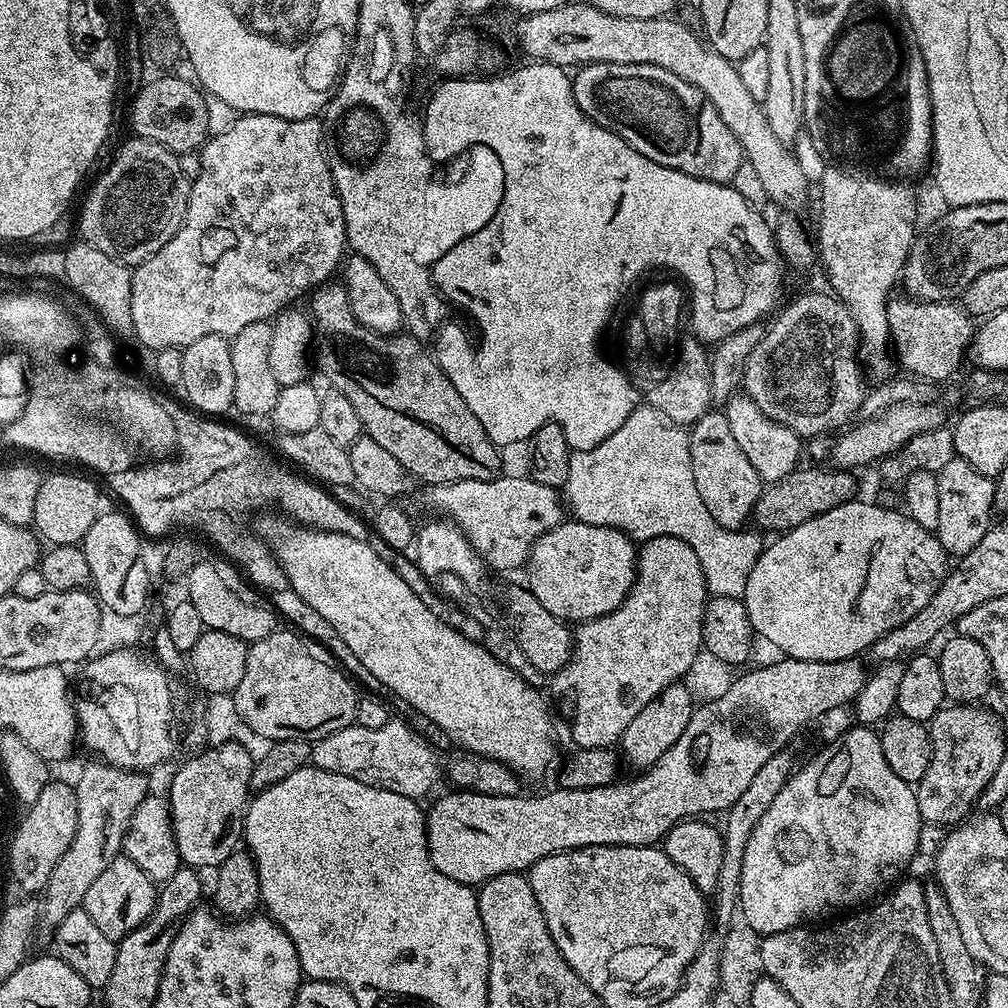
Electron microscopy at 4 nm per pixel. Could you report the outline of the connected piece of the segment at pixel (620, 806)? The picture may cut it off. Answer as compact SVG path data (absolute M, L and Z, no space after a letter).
M776 658L773 664L768 664L765 668L756 668L753 672L748 672L745 676L740 676L724 693L713 695L712 700L701 703L699 706L693 707L690 723L687 724L686 730L682 730L682 734L678 737L678 742L674 742L674 746L670 746L670 750L666 750L666 754L662 754L662 758L658 758L658 762L654 762L652 768L647 769L637 780L624 780L614 784L607 784L601 788L587 788L586 790L578 790L577 788L553 787L553 792L544 792L541 796L524 796L517 794L515 796L492 797L490 794L482 794L471 790L463 790L464 792L452 792L449 796L444 796L431 809L426 812L426 827L428 829L428 857L430 862L442 874L446 874L446 878L454 878L454 882L462 882L469 886L479 886L484 884L490 878L494 878L498 874L506 874L507 872L523 872L527 873L533 864L538 863L542 858L546 858L552 852L566 852L569 848L589 848L590 846L602 846L609 844L610 846L634 846L635 848L651 848L659 845L663 841L664 835L680 820L685 818L700 818L704 812L720 812L727 813L730 806L734 806L734 802L738 802L739 796L744 793L746 786L750 786L754 774L758 774L758 770L762 770L762 765L766 762L766 758L770 758L778 751L777 746L784 746L787 740L792 739L798 732L802 731L811 720L816 720L819 716L824 716L827 712L832 712L835 708L840 708L843 704L851 705L855 701L856 695L862 690L862 686L867 682L870 672L864 669L863 659L853 658L850 660L790 660L787 658Z

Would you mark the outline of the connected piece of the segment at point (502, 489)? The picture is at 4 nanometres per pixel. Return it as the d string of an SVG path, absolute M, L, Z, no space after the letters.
M526 474L434 484L427 492L429 502L440 511L437 513L450 518L489 569L497 568L500 572L523 569L534 542L562 523L566 516L561 493L550 486L542 486L542 482L534 482Z

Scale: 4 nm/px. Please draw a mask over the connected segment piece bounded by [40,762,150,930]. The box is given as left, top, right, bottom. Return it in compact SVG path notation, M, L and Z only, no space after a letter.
M92 763L96 764L86 765L80 772L80 781L74 784L78 798L78 830L74 830L74 842L70 842L70 850L54 866L54 874L42 893L40 920L48 930L55 930L70 910L83 905L86 890L90 890L94 878L121 855L130 818L150 792L147 775L114 764Z

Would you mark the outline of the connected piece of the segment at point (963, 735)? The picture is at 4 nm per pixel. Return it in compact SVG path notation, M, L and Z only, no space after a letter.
M956 702L941 708L930 721L930 767L915 785L918 814L923 823L941 826L961 823L971 813L968 811L977 807L986 782L994 778L994 770L998 770L998 762L1002 762L1002 754L1006 750L1004 728L994 713L980 707L984 706Z

